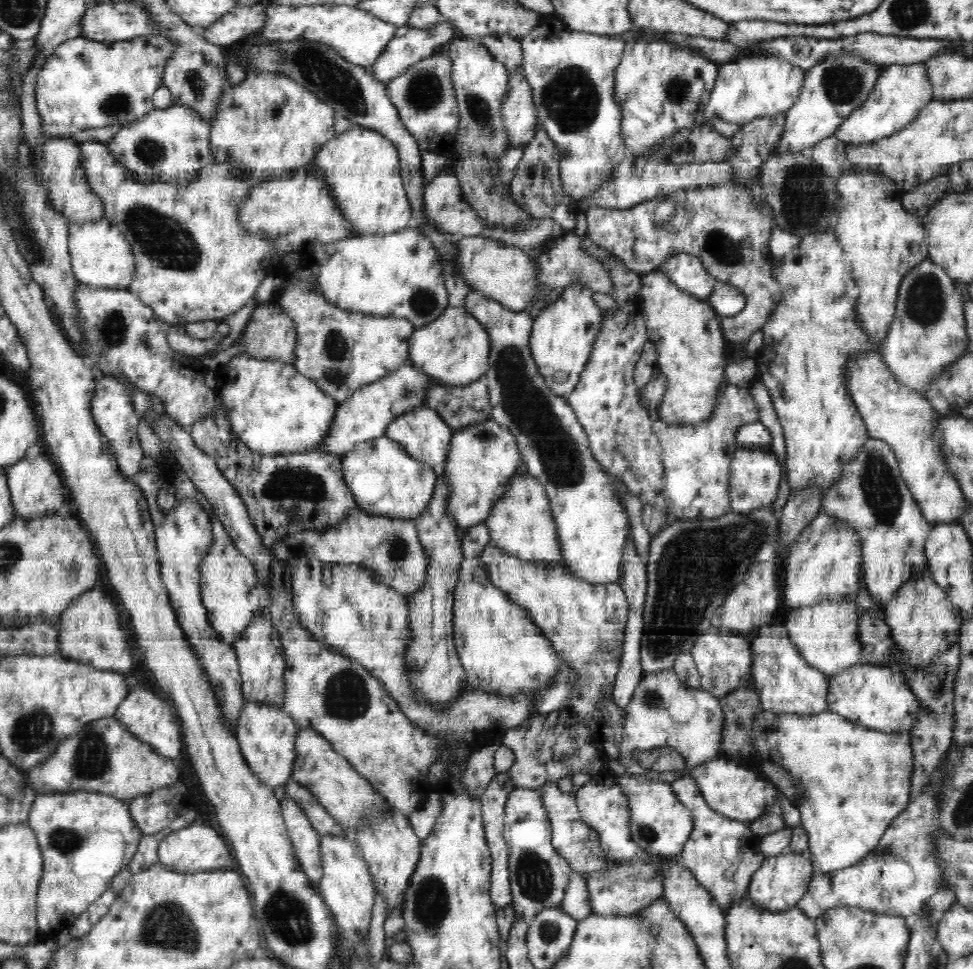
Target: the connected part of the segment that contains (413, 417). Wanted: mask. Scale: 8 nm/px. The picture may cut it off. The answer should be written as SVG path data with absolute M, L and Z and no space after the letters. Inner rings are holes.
M420 407L418 410L400 415L388 425L385 435L401 444L401 447L416 460L424 462L439 470L446 462L451 448L452 435L450 425L432 408Z

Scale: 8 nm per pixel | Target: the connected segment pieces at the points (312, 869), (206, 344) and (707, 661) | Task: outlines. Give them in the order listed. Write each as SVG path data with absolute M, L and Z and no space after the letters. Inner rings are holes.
M280 795L279 801L289 840L296 851L297 862L312 886L316 887L323 877L321 836L294 799Z
M184 324L171 325L166 336L171 349L185 357L195 358L206 356L208 353L212 354L212 351L218 347L218 342L223 339L216 332L208 340L198 340L185 332Z
M710 628L697 637L691 650L700 675L700 688L710 694L723 697L737 688L752 683L752 653L748 641L721 628Z

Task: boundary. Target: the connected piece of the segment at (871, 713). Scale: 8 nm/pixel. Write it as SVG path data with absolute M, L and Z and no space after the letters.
M857 661L856 664L842 669L841 672L833 673L827 678L827 702L832 712L848 718L848 721L867 726L868 729L910 734L920 709L916 695L905 682L902 672L888 665Z

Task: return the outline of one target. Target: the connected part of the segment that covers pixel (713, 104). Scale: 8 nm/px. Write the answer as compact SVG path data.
M772 54L757 57L745 55L721 63L708 104L705 105L704 126L711 126L712 120L745 125L760 117L787 112L800 96L804 78L804 69Z

